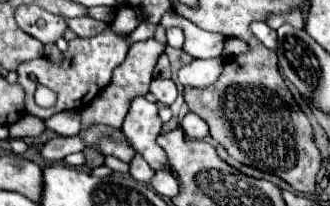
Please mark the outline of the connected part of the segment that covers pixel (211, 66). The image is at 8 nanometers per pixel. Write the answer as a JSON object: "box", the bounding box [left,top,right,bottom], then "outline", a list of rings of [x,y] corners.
{"box":[178,56,226,86],"outline":[[[222,56],[212,60],[194,60],[192,64],[186,64],[178,72],[178,80],[182,86],[208,86],[214,82],[226,66],[226,60]]]}

